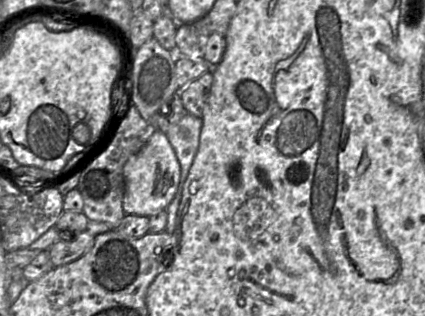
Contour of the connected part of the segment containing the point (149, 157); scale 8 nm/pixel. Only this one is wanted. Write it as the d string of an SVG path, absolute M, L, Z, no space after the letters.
M155 130L146 144L124 164L123 176L125 192L122 207L125 214L149 217L166 209L180 182L180 164L166 134Z

